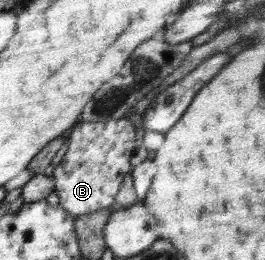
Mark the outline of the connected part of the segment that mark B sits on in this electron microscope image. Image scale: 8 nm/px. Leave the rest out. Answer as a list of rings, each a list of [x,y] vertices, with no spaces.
[[[130,118],[106,120],[106,122],[80,123],[69,131],[68,149],[53,171],[55,193],[59,205],[75,218],[95,213],[115,204],[115,198],[130,172],[130,158],[134,152],[134,126]]]

